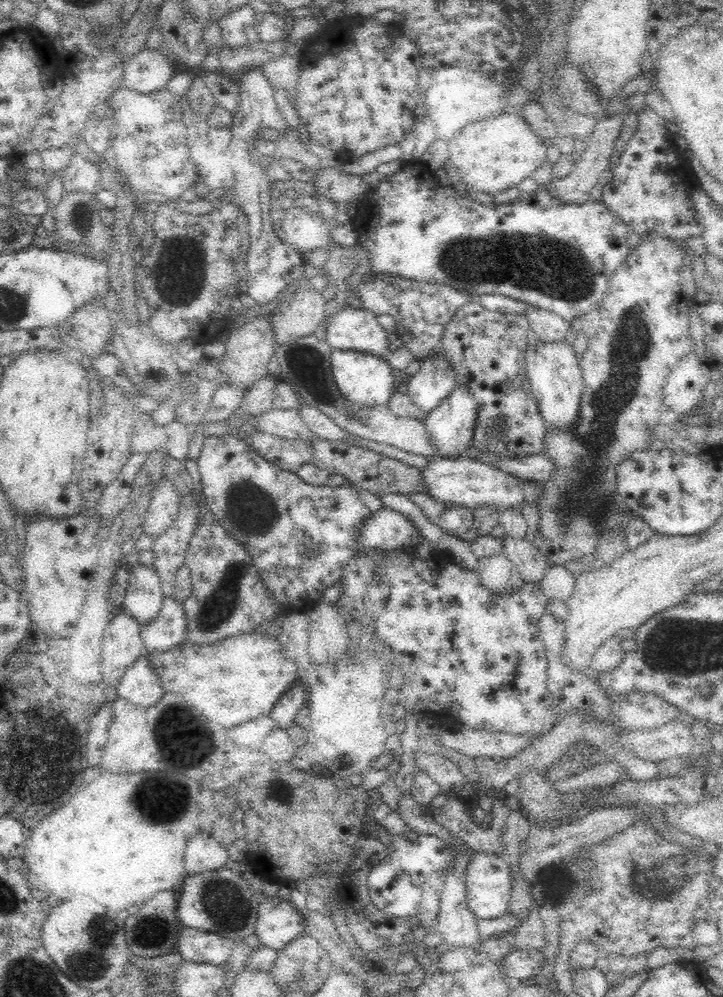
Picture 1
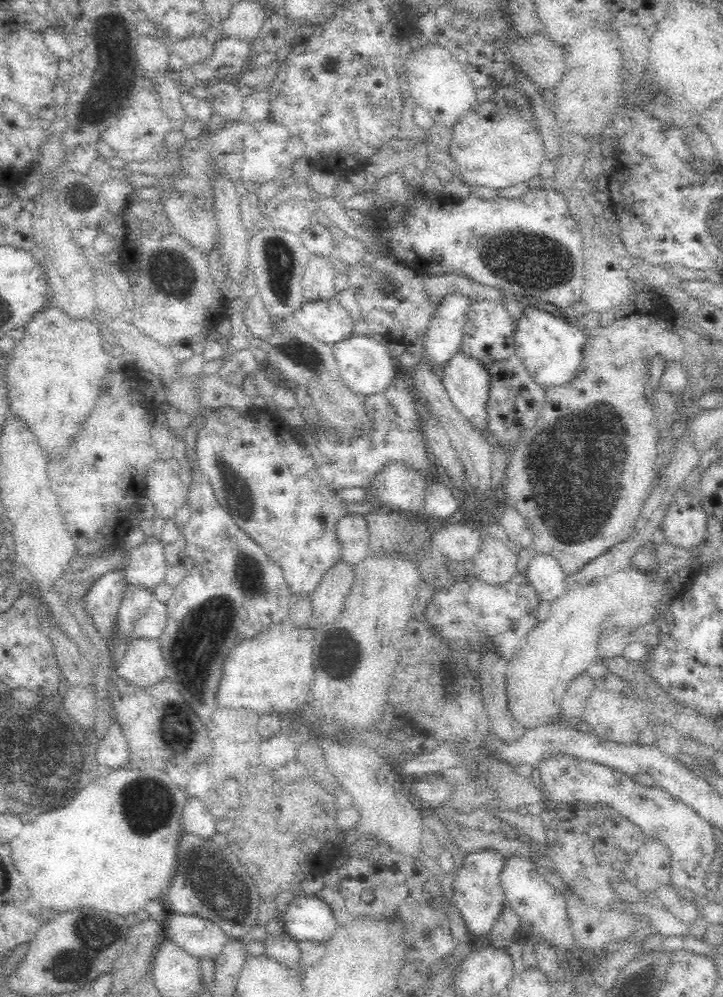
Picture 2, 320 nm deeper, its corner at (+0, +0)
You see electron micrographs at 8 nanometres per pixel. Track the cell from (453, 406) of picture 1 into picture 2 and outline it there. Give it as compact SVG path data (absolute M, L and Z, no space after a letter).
M458 353L441 374L441 381L453 406L475 431L487 428L488 377L478 361Z

